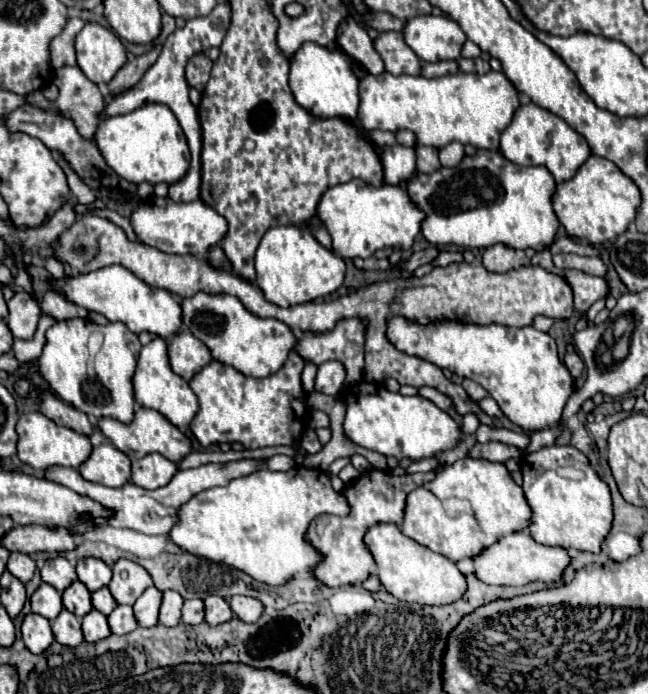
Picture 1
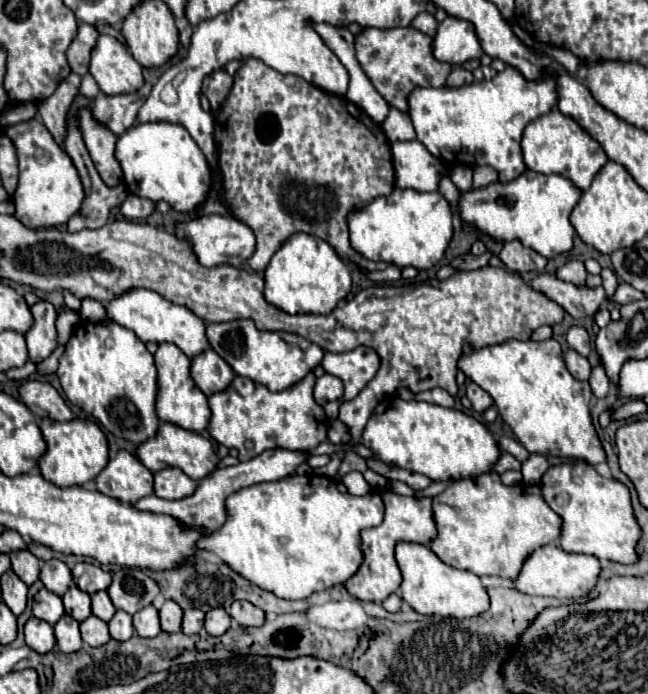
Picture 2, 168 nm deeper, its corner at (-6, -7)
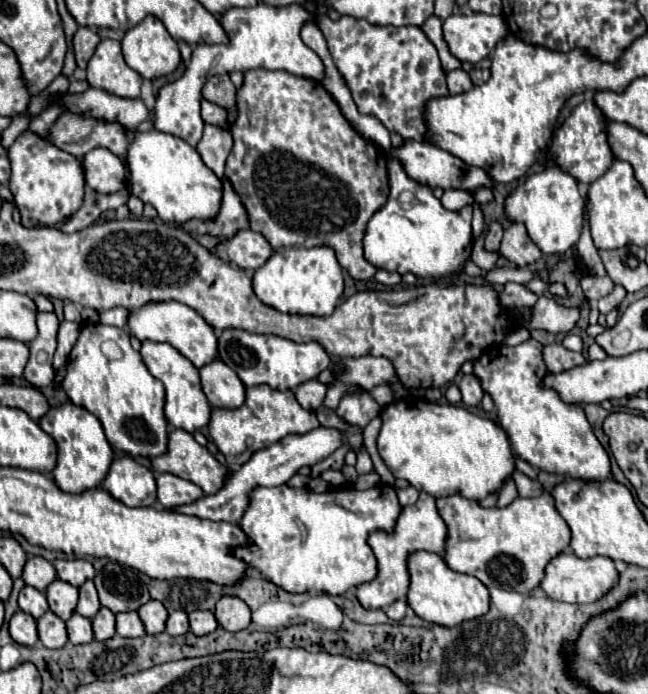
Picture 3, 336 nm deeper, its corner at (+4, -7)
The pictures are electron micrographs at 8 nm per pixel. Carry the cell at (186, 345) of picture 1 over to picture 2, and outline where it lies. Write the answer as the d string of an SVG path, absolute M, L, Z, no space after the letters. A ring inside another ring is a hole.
M210 347L192 357L190 375L204 395L224 391L230 379L234 379L234 371L230 369L230 365Z

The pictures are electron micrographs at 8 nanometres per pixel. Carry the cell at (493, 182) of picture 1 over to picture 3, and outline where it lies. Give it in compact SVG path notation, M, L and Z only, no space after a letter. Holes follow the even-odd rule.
M552 165L530 175L526 183L516 187L516 191L506 199L506 213L512 221L522 221L526 225L528 235L544 255L562 255L572 249L580 237L584 223L584 197L578 191L576 179Z

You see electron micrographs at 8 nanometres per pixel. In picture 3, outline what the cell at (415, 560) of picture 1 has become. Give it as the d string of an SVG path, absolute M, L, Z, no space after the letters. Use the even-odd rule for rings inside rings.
M430 551L412 553L408 559L408 569L410 569L408 605L416 611L418 617L422 617L430 623L436 623L436 625L454 627L454 625L460 625L462 621L476 619L476 617L482 617L488 613L488 609L490 609L488 587L472 575L452 571L446 565L442 555L430 553Z

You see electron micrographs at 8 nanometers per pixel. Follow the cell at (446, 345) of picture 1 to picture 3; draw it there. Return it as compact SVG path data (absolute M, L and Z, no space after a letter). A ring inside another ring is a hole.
M528 339L516 347L500 345L492 349L490 353L484 353L474 361L474 375L482 381L482 387L486 393L492 395L494 405L498 407L498 419L500 425L506 429L514 453L528 461L530 465L546 471L546 473L558 473L566 475L570 479L582 479L582 481L606 481L612 477L610 473L610 457L606 449L596 439L584 411L580 405L566 405L556 391L542 389L540 379L548 373L544 361L542 361L542 345L536 339Z

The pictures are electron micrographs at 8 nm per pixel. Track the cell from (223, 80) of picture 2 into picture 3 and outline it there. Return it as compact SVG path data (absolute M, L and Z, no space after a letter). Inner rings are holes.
M214 75L212 79L208 79L208 83L202 89L202 95L206 101L216 103L224 109L236 105L236 87L228 75Z

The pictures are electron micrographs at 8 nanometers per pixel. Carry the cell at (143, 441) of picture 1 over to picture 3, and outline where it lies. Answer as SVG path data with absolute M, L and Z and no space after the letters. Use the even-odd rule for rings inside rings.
M176 429L170 433L168 453L152 459L152 469L158 473L172 473L202 487L214 495L224 487L230 467L218 463L210 451L196 443L192 433Z

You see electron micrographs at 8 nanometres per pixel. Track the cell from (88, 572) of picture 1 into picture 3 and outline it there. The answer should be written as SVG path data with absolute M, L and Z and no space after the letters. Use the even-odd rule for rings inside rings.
M56 559L52 565L56 569L58 579L62 579L62 581L74 585L74 587L80 587L84 581L94 577L94 567L86 559L72 559L72 561Z

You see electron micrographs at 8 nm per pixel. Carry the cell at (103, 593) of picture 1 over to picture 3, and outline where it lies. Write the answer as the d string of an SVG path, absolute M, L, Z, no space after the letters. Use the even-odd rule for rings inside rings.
M88 579L82 587L80 587L80 601L76 611L88 619L92 619L96 615L96 611L100 609L100 601L98 601L98 593L94 587L94 581Z

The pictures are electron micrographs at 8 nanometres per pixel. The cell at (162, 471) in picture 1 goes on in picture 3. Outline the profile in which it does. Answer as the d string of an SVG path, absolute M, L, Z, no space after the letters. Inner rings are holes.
M158 473L156 481L158 481L158 501L168 509L176 509L180 505L188 505L204 497L204 491L198 485L180 479L178 475Z

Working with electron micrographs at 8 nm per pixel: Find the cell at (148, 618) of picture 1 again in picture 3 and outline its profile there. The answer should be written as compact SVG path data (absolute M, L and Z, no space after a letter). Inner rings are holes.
M126 611L126 613L116 613L116 633L124 637L140 637L146 635L144 625L138 617L136 611Z

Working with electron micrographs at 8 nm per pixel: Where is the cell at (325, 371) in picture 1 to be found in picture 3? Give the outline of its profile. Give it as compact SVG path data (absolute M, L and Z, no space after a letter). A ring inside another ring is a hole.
M312 379L312 381L306 381L306 383L298 385L296 391L294 391L294 395L296 395L296 401L298 401L304 409L316 411L316 409L324 403L326 391L328 391L328 387L324 387L320 381Z

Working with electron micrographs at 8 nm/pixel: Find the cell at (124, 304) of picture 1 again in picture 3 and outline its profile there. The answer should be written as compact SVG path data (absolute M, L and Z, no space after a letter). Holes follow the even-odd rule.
M170 301L170 303L148 303L142 309L130 311L128 317L130 335L136 335L140 341L162 341L170 343L174 349L178 349L184 357L188 357L198 369L212 363L218 357L218 337L214 329L188 305Z

